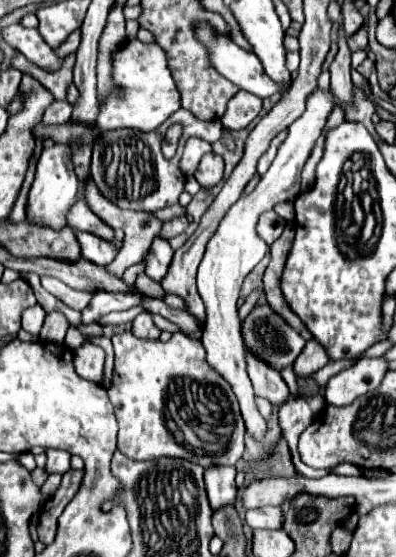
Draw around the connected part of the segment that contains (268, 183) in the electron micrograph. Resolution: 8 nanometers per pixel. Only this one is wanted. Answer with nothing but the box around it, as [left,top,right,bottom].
[198,89,334,439]

